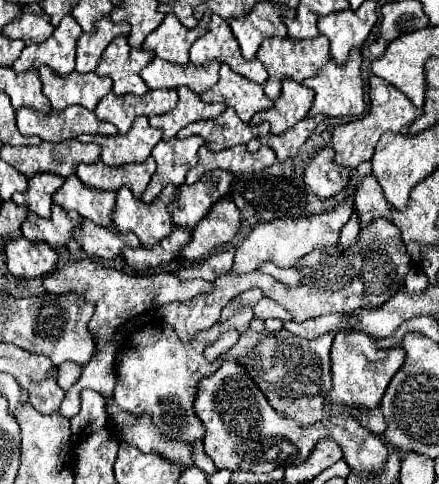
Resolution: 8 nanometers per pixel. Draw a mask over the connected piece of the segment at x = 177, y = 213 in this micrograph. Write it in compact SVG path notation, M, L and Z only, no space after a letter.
M221 171L219 173L219 185L215 191L209 191L205 185L205 179L199 179L193 185L179 185L175 201L169 207L169 213L173 217L175 225L183 227L195 227L199 219L209 213L215 201L223 199L229 195L229 187L233 181L231 171Z

